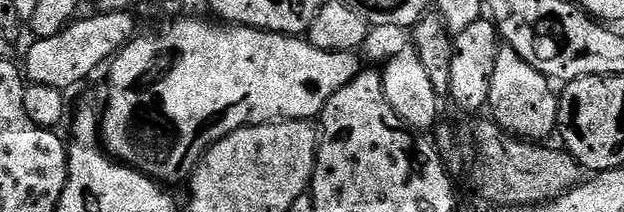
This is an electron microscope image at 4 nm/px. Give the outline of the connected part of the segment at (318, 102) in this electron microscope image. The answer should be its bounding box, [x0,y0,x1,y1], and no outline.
[101,19,361,185]

